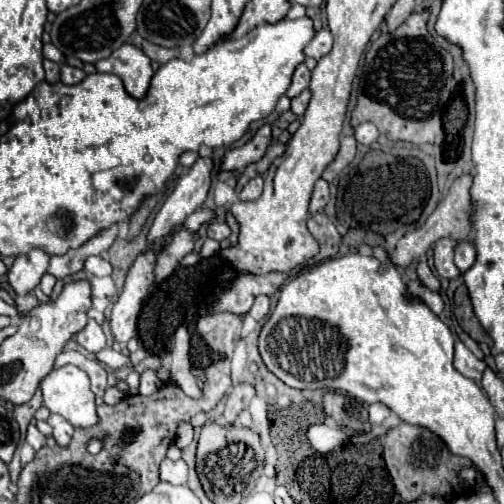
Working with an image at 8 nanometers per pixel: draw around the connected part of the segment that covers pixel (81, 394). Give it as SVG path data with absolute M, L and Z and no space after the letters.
M74 365L54 369L40 383L40 389L44 393L44 405L52 413L62 415L72 427L86 429L98 423L90 379L82 369Z

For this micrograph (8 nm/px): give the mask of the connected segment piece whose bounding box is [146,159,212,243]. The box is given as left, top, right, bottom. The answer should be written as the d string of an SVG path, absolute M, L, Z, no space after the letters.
M198 159L190 167L190 171L180 177L176 189L154 217L154 223L146 235L148 243L154 243L164 235L172 233L176 227L180 227L186 221L190 213L202 207L210 189L210 171L212 171L212 161Z

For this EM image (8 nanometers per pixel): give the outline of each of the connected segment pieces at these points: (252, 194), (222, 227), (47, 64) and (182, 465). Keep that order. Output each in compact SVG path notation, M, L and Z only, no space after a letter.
M258 175L258 177L254 177L254 179L250 179L250 181L246 183L246 187L238 193L238 199L240 199L240 201L258 199L258 197L262 195L262 185L264 185L264 181L262 181L262 177L260 177L260 175Z
M210 223L208 225L208 237L210 239L216 239L216 241L222 241L226 237L230 237L230 227L226 223Z
M44 61L44 69L46 69L46 83L56 83L60 79L60 65L54 61Z
M164 459L160 465L160 479L162 481L170 481L172 485L184 485L188 479L188 465L184 459L178 461L170 461Z

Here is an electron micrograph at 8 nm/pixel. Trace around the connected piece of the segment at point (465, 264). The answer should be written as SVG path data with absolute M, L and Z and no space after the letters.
M460 241L456 245L456 249L454 249L454 263L456 263L456 267L464 273L464 271L468 271L472 267L474 261L476 261L474 245L470 241Z

